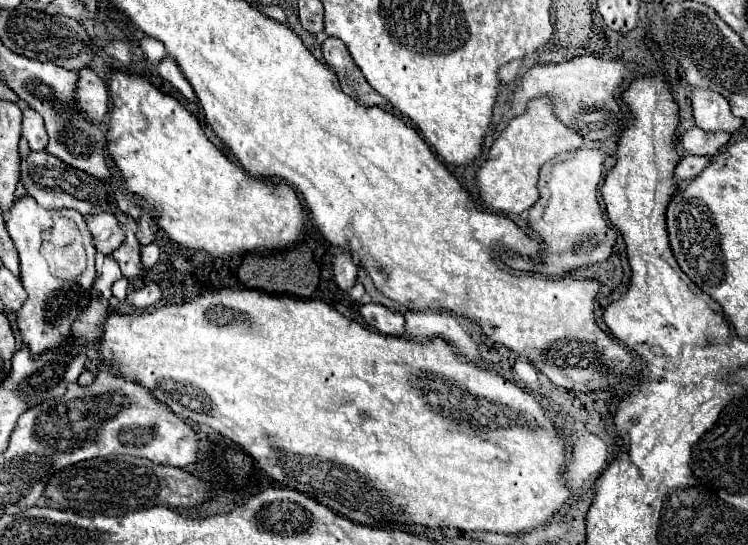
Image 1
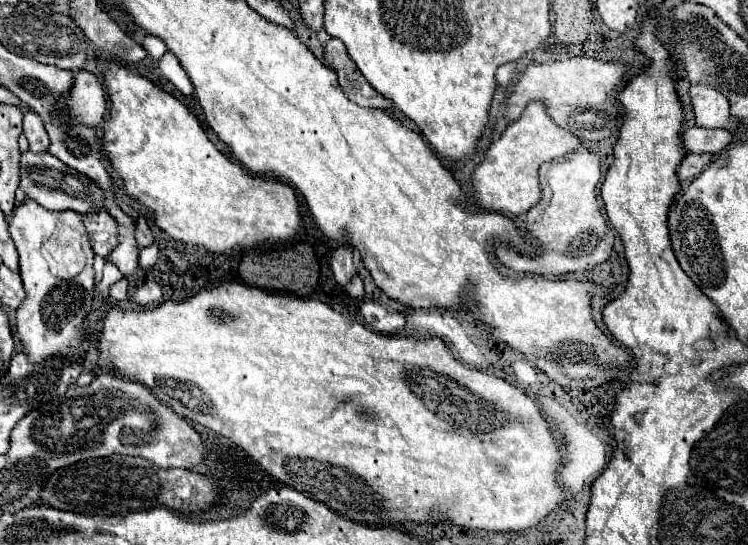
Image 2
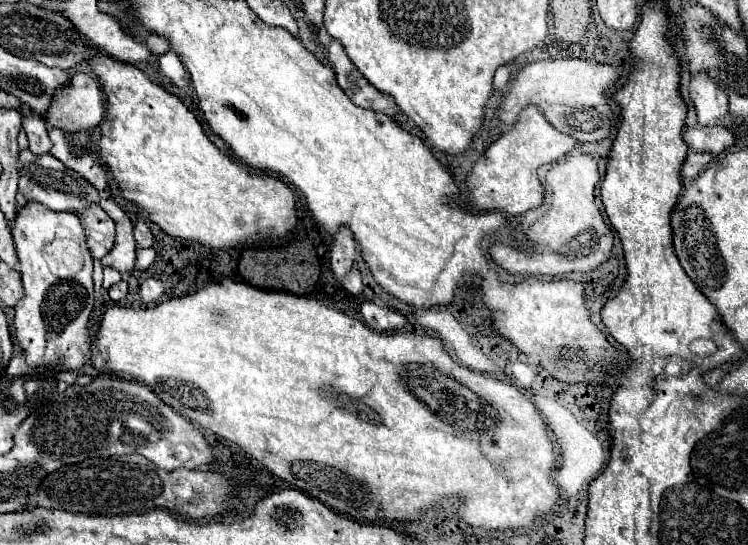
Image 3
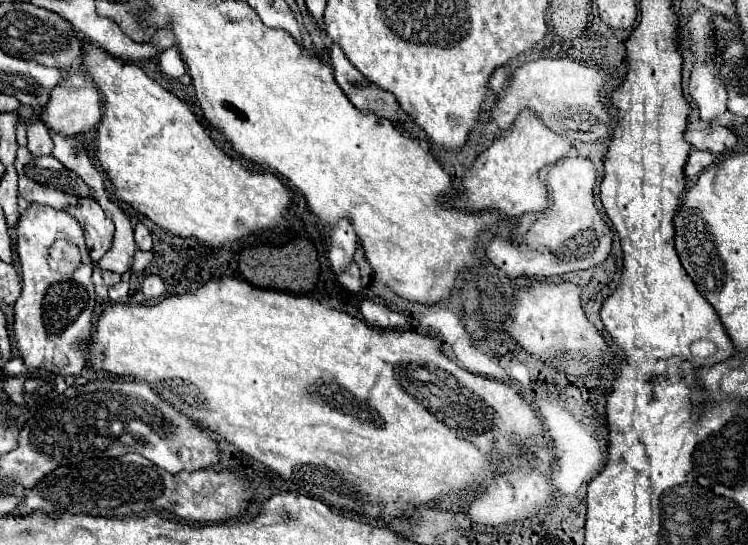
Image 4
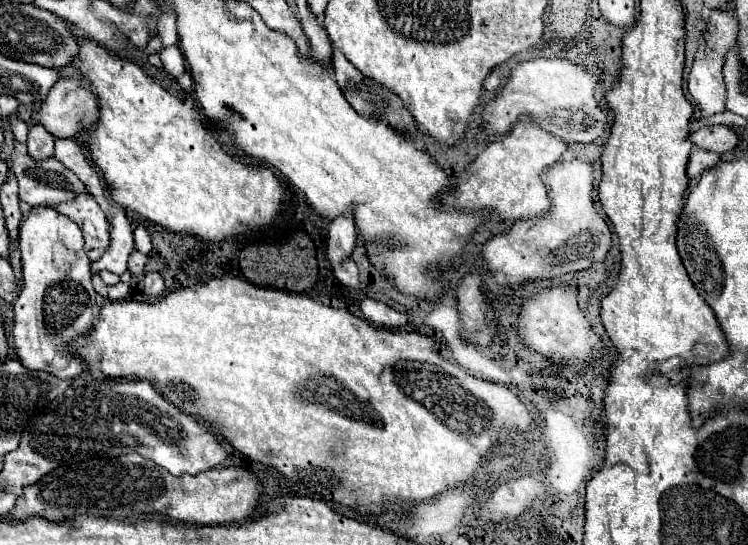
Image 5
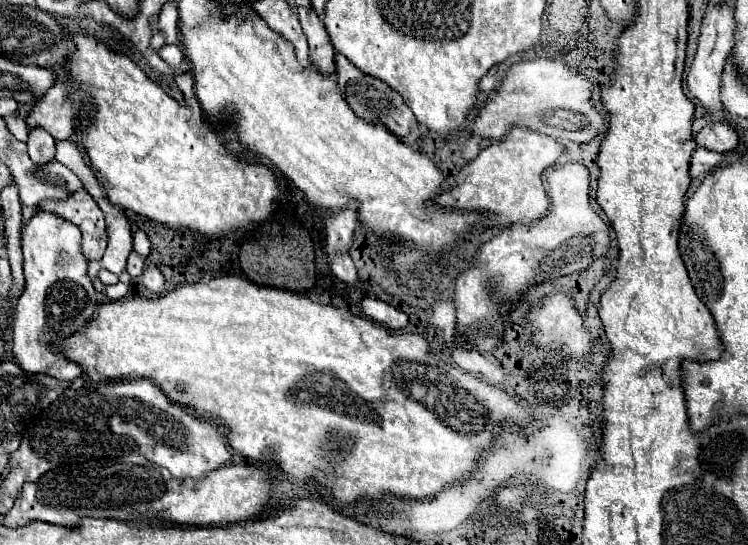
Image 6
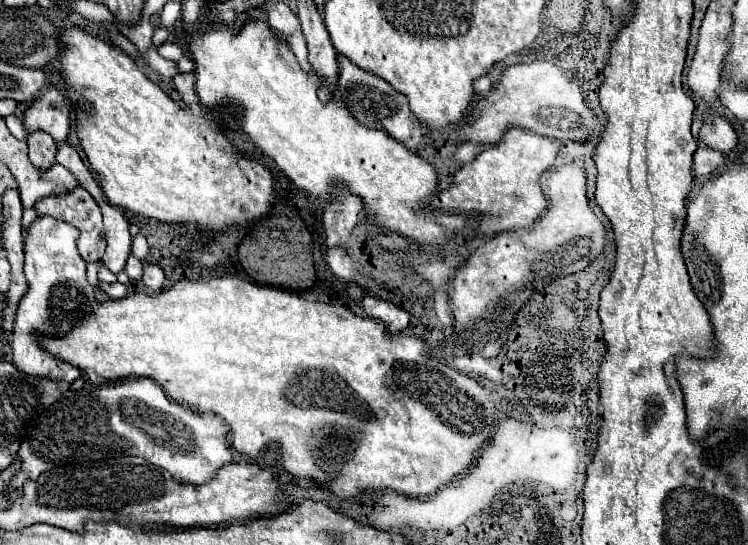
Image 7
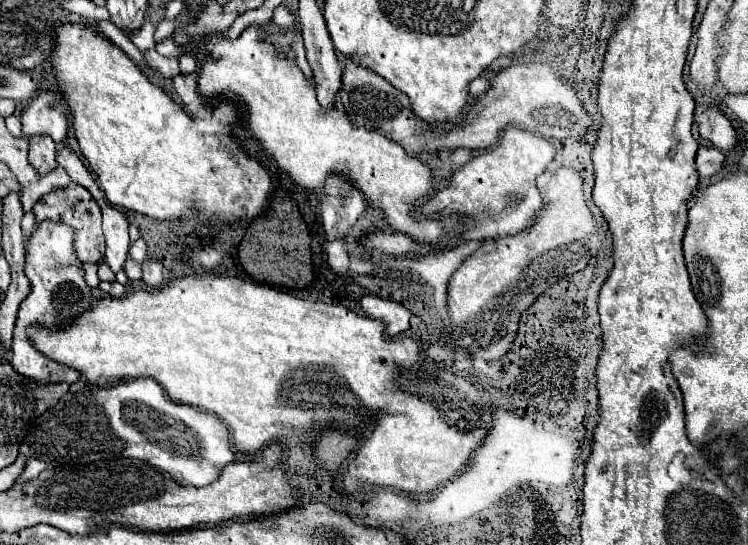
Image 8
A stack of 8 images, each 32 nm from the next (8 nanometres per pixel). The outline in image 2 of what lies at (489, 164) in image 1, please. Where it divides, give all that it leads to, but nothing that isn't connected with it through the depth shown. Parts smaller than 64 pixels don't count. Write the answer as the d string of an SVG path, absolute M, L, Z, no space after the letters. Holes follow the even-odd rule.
M528 104L522 116L502 132L498 142L492 142L486 158L482 158L482 162L472 172L470 180L478 208L514 216L528 212L542 198L538 168L544 162L552 162L558 156L576 150L580 144L582 142L576 140L576 136L570 136L570 132L564 132L552 124L552 118L548 118L548 112L544 112L542 104Z

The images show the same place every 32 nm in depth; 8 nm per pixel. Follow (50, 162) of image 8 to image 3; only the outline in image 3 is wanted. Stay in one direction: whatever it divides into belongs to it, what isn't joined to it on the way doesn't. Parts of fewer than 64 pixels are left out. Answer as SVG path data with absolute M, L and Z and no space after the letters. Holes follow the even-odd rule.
M30 114L30 116L24 116L22 118L22 126L26 130L26 136L28 136L28 142L30 142L30 150L36 156L48 154L50 148L52 148L52 142L48 138L44 120L40 116L36 116L36 114Z

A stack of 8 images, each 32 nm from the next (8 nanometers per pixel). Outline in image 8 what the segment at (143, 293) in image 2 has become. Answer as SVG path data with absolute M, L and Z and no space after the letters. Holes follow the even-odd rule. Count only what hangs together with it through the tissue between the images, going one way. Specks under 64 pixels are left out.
M144 260L142 264L142 282L148 284L150 288L160 288L162 282L164 282L164 276L162 276L162 264L158 260Z

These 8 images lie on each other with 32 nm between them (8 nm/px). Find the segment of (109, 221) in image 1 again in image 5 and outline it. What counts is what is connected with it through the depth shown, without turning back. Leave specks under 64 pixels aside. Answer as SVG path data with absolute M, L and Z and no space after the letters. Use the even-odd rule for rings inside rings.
M78 194L74 200L64 204L46 204L48 208L68 216L76 222L84 234L84 250L90 260L100 260L108 248L110 224L90 194Z

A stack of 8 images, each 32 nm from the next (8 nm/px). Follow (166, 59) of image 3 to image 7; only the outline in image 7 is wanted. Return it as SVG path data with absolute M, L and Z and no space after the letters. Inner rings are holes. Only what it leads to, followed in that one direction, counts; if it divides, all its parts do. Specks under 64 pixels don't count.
M166 40L164 44L160 44L158 46L158 54L164 56L164 58L168 58L168 60L174 60L174 62L178 62L184 56L182 48L176 42L172 42L172 40Z

